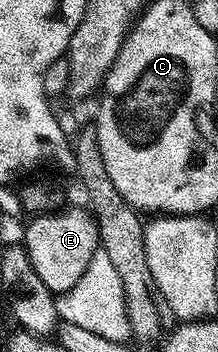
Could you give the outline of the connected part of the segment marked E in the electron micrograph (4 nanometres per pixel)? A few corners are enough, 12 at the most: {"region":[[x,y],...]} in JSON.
{"region":[[92,212],[27,220],[22,245],[53,293],[78,284],[100,247]]}

